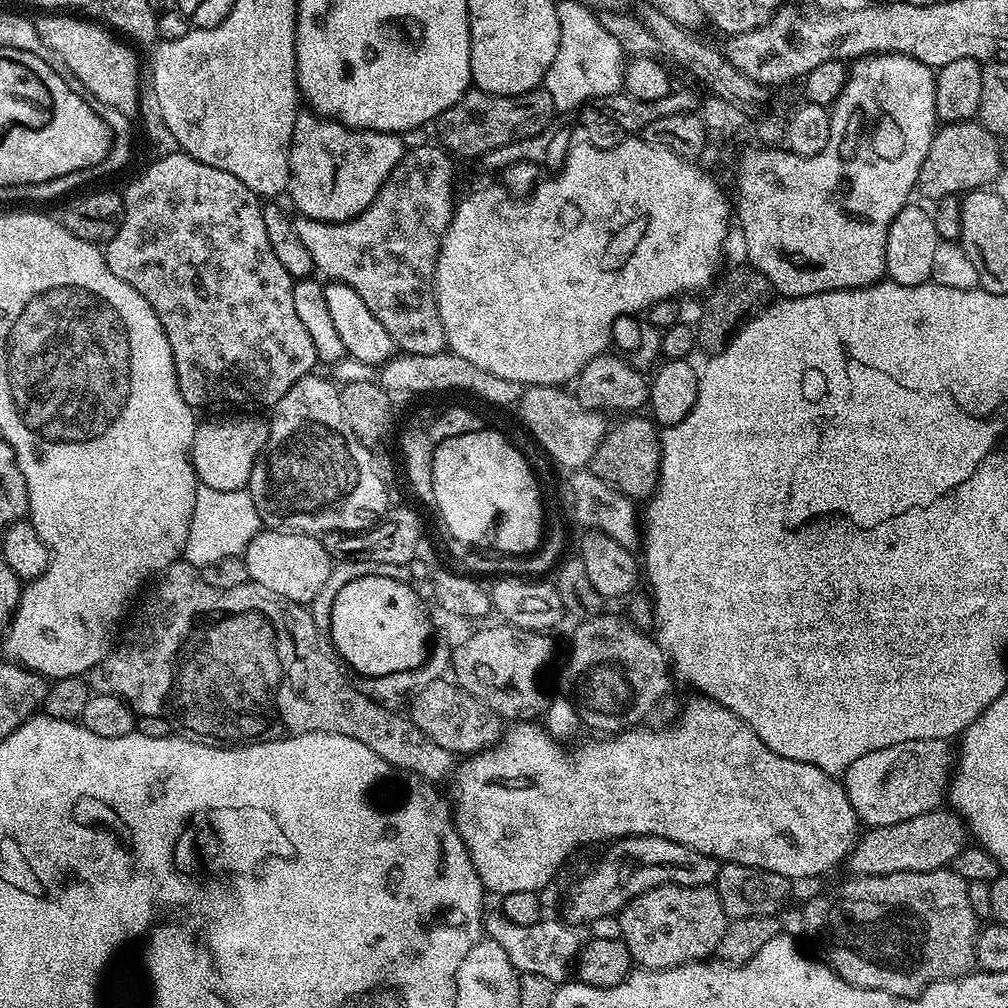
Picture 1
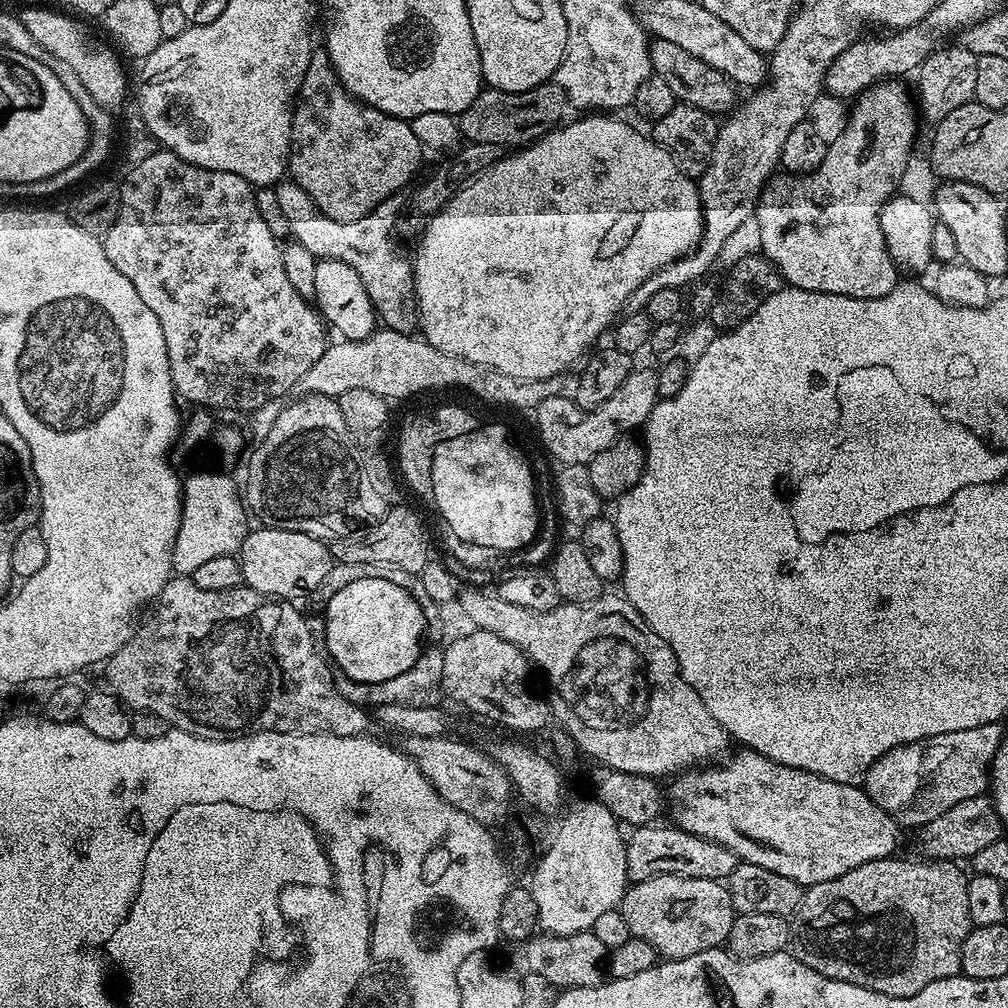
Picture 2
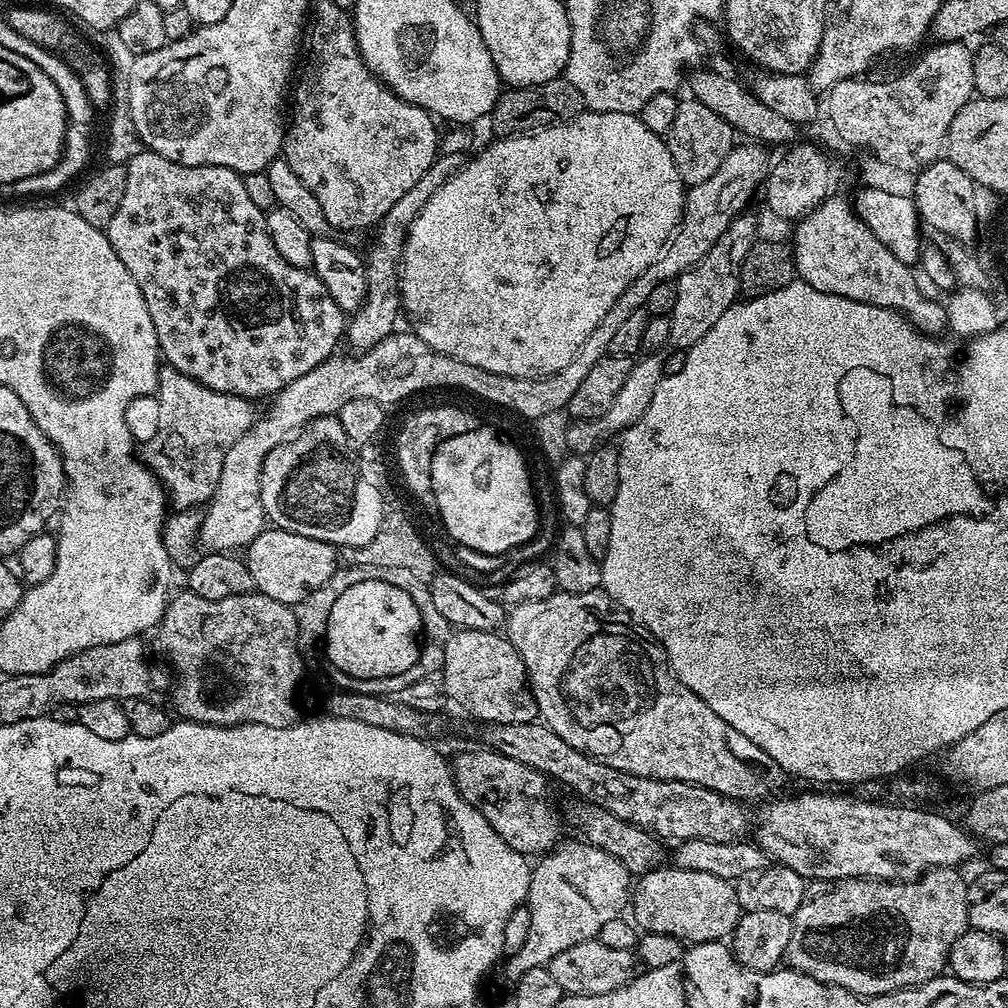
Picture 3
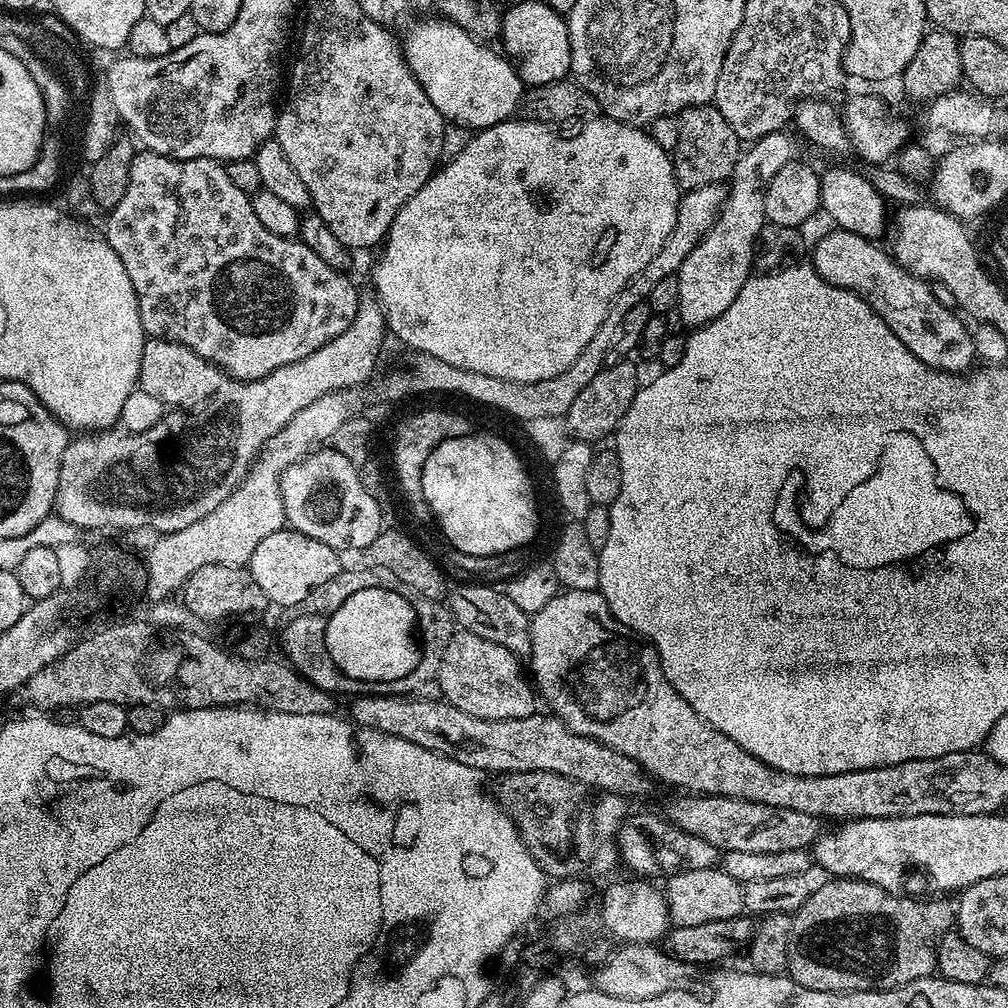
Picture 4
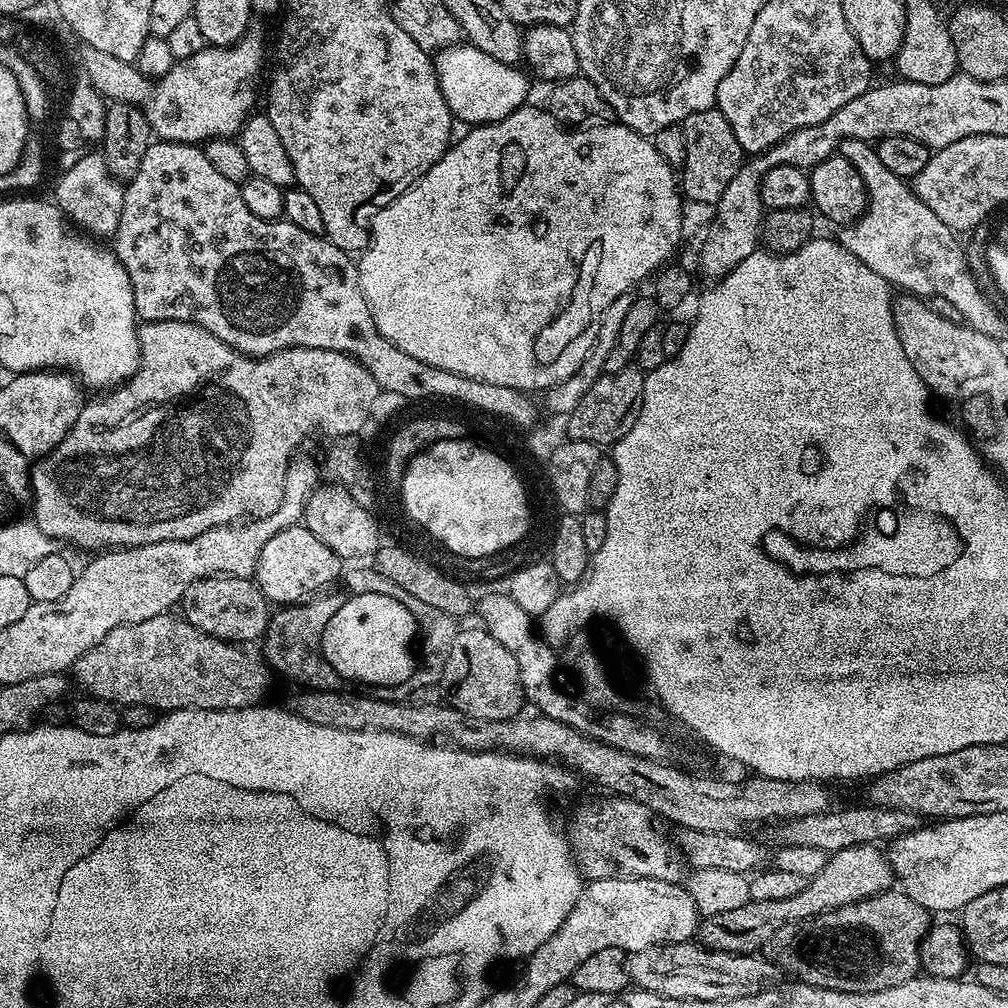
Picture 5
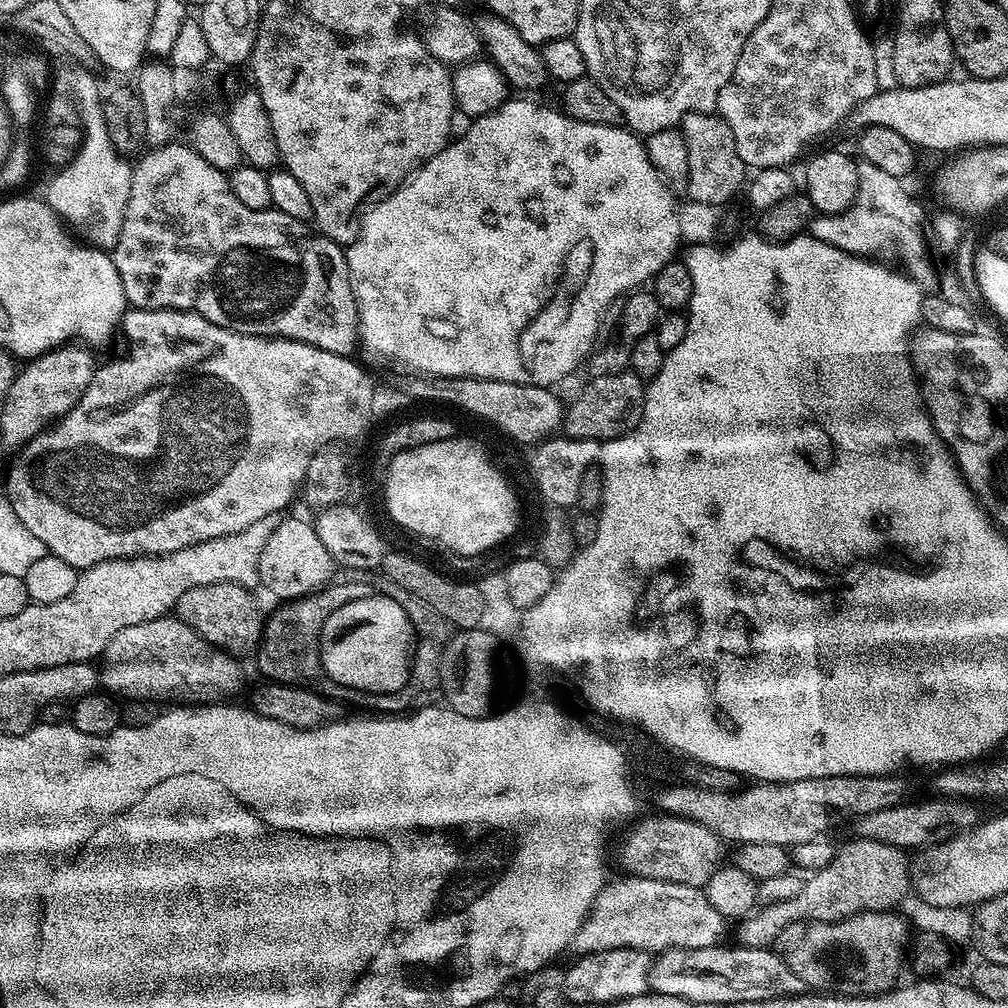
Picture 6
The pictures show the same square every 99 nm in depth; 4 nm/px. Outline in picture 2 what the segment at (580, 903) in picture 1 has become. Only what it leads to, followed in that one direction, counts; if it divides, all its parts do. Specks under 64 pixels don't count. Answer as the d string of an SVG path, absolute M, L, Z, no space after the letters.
M653 822L650 824L642 824L631 829L631 834L627 837L628 850L628 878L629 881L645 880L646 878L654 878L662 874L674 874L675 876L689 876L690 878L710 878L721 882L727 881L729 874L735 870L738 863L736 855L730 850L726 850L726 846L720 846L718 842L707 840L706 838L698 838L689 832L683 832L679 826L671 826L672 828L663 828L663 823Z

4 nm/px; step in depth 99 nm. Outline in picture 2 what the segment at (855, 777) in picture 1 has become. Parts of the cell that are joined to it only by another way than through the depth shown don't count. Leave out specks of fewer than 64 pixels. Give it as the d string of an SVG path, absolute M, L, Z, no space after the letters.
M998 722L984 723L982 726L970 727L969 730L950 730L950 734L934 734L930 738L898 746L882 754L878 762L869 766L862 787L877 808L886 810L886 814L894 817L896 823L901 826L919 826L926 822L934 822L934 818L938 818L938 814L946 814L950 806L958 806L958 802L985 793L990 780L992 760L1004 739L1000 727L1002 726Z

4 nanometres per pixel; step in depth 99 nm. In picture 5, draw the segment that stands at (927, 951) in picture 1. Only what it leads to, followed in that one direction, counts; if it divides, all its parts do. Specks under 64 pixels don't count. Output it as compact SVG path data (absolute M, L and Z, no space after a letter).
M903 890L880 892L865 900L823 912L803 921L792 944L792 972L801 984L839 992L877 992L898 986L921 971L920 944L930 927L930 914Z

